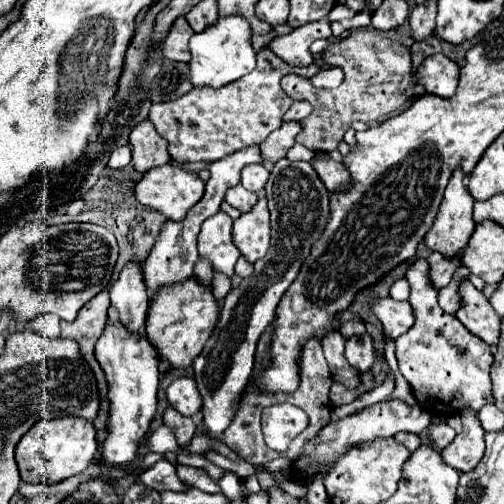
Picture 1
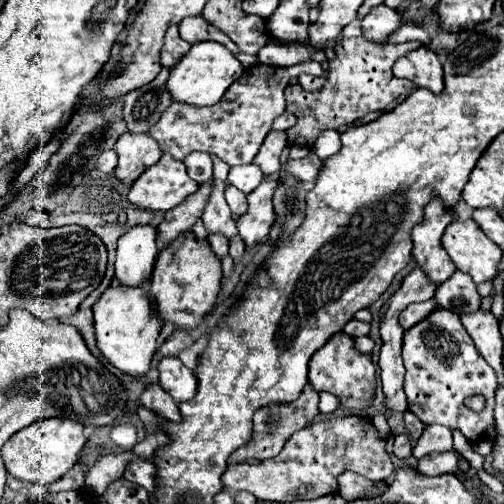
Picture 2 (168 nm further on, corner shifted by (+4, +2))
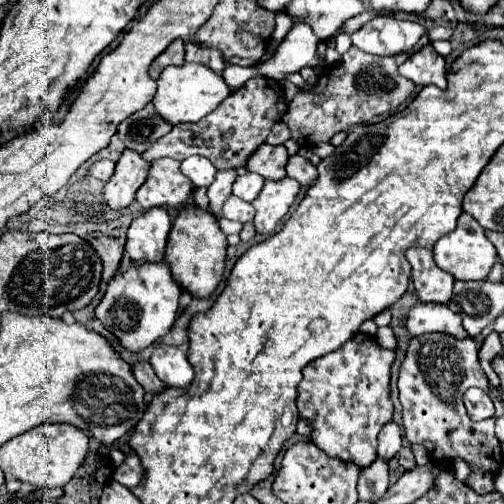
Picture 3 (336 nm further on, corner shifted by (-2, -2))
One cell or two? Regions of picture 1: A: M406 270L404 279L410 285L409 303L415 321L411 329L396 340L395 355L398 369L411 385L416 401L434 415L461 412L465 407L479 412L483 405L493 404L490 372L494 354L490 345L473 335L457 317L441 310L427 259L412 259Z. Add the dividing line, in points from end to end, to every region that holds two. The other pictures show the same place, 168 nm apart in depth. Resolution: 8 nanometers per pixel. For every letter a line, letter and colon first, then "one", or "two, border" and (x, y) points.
A: one

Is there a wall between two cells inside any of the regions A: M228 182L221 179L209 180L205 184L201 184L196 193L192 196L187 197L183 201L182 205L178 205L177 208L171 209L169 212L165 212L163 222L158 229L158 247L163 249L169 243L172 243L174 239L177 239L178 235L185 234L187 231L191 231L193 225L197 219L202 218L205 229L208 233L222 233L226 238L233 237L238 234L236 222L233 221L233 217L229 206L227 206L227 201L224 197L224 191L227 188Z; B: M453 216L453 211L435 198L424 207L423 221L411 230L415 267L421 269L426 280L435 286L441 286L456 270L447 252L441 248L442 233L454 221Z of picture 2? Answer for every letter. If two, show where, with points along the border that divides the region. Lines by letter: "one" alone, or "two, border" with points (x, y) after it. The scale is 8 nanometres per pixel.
A: two, border (212, 180), (209, 186), (208, 197), (202, 209), (202, 217)
B: one

